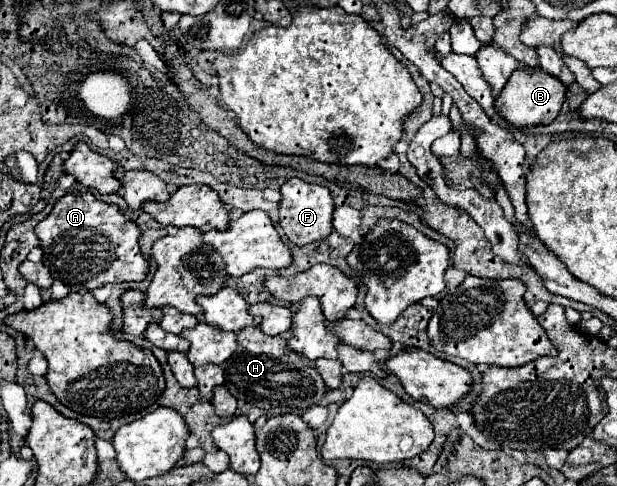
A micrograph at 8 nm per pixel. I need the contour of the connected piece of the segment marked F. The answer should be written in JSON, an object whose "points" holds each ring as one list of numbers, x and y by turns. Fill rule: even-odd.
{"points":[[289,179,283,187,281,187,281,209,279,209,279,225,285,231,285,235,289,237,291,243,295,245,307,245,307,243,315,243,315,241,323,241,331,231,331,219,333,219,333,197,329,193,327,187,323,185,311,185,305,183,303,179]]}

